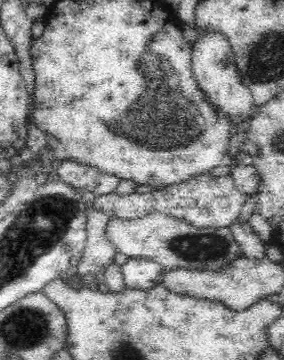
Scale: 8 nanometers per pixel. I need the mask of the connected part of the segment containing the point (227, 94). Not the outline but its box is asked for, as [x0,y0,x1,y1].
[191,33,255,126]

